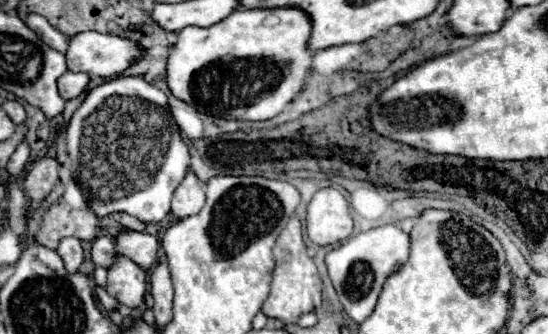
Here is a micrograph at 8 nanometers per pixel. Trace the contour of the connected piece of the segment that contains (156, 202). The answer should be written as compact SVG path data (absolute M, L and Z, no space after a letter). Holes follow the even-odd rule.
M132 76L114 78L88 92L86 100L74 112L68 124L66 146L72 160L72 176L76 184L80 186L90 208L102 208L102 212L110 208L106 216L112 212L128 212L146 222L160 222L170 212L172 192L182 182L190 166L190 152L180 136L180 128L176 128L170 116L168 96L156 86L144 82L142 78L132 78ZM156 186L160 186L162 198L154 196Z

